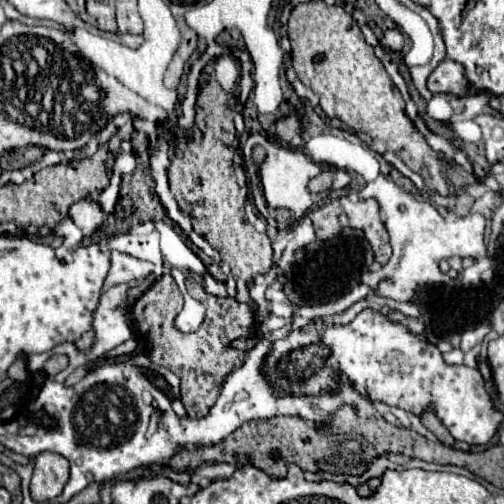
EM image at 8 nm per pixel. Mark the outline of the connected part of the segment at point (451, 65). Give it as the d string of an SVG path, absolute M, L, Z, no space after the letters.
M447 58L441 60L439 66L429 74L427 88L433 94L449 92L449 94L459 96L465 90L465 76L463 76L461 64L453 62L453 60L447 60Z

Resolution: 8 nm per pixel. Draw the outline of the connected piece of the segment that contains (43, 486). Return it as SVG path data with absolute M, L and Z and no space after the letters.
M41 452L35 458L35 468L31 478L33 500L43 502L59 496L67 480L69 480L69 460L55 452Z

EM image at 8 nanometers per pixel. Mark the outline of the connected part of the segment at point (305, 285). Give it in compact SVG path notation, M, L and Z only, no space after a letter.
M345 228L333 240L315 240L309 246L297 250L295 256L297 262L291 268L291 284L301 294L303 304L307 306L335 302L353 286L357 286L361 274L367 272L373 264L373 250L365 240L363 230L355 228Z

